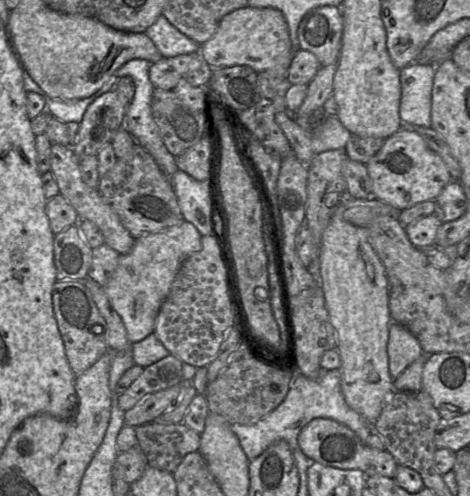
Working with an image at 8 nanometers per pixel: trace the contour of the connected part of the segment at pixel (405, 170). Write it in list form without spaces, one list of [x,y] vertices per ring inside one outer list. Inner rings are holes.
[[[400,129],[385,139],[381,149],[365,164],[372,182],[372,192],[379,199],[397,210],[434,201],[452,181],[452,176],[442,158],[432,151],[421,135]]]

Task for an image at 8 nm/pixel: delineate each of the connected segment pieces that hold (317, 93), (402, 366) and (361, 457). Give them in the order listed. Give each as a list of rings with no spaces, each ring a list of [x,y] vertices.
[[[337,64],[321,66],[315,77],[307,85],[307,95],[295,112],[296,116],[309,116],[323,110],[324,103],[333,93],[333,81]]]
[[[395,322],[390,326],[387,352],[393,381],[424,354],[418,339],[406,327]]]
[[[315,418],[310,421],[301,430],[298,445],[314,462],[343,470],[361,470],[368,477],[393,478],[398,467],[388,451],[369,447],[347,426],[331,419]]]

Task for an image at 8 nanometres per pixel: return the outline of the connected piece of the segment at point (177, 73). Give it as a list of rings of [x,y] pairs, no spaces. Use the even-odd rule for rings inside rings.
[[[199,52],[162,58],[149,68],[149,79],[154,88],[173,90],[179,80],[187,74],[191,62]]]

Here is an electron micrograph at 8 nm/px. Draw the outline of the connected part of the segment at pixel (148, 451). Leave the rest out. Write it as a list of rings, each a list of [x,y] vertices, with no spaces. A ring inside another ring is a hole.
[[[150,422],[135,430],[148,465],[161,471],[173,473],[187,454],[199,451],[201,434],[183,423]]]

